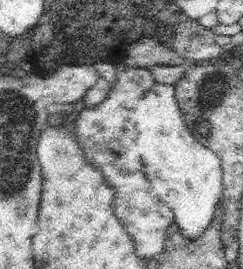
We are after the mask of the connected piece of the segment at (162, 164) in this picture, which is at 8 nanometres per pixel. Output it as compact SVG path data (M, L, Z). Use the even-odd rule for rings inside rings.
M153 84L143 96L142 113L134 119L144 135L138 135L132 145L146 153L150 160L150 195L158 196L162 217L170 225L176 222L188 239L198 239L212 223L223 194L221 159L192 135L186 125L182 110L175 96L174 84Z

